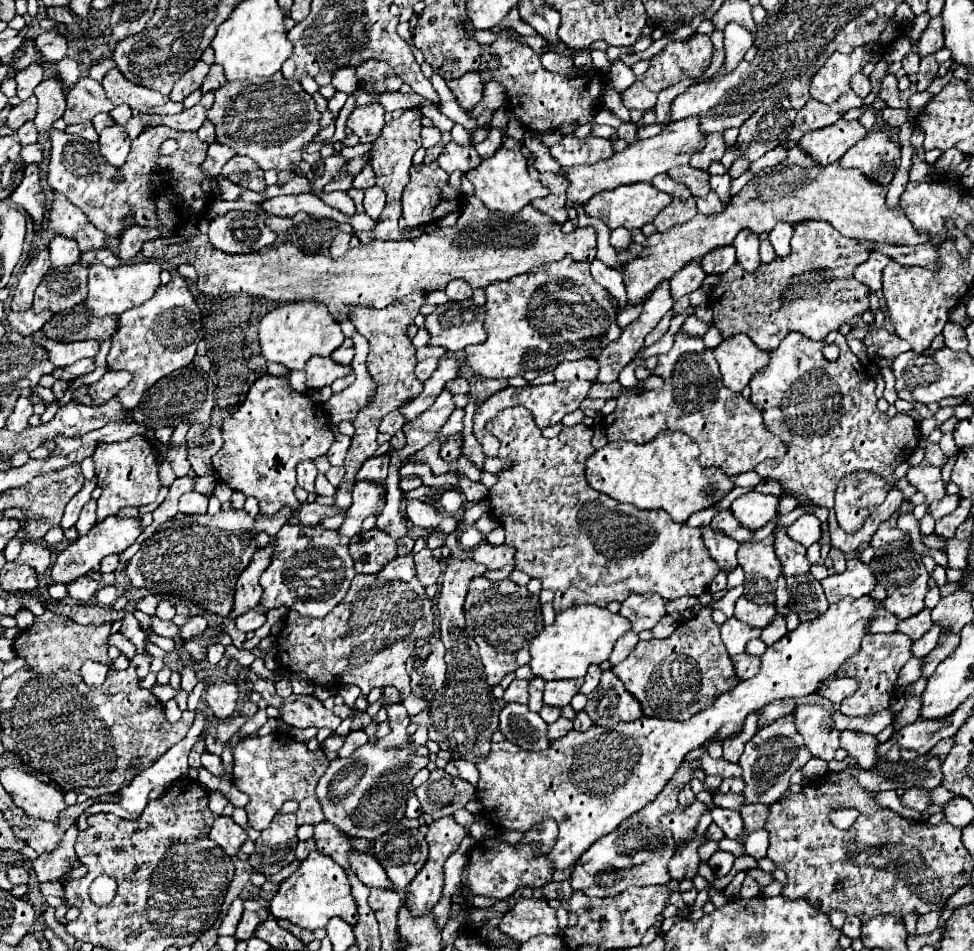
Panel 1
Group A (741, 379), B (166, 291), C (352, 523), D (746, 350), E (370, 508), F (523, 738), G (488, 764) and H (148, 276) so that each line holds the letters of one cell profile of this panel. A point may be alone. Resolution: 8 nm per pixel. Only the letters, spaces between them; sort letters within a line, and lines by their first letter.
A D
B
C E
F
G
H

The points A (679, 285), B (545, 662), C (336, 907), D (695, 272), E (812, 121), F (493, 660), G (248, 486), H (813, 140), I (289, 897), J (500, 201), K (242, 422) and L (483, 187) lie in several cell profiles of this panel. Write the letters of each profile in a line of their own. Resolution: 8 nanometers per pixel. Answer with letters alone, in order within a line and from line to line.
A D
B
C I
E
F
G K
H
J L

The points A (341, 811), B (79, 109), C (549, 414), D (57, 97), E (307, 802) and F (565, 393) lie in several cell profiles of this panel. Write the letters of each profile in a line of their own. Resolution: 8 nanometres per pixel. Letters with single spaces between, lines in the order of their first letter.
A
B
C F
D
E

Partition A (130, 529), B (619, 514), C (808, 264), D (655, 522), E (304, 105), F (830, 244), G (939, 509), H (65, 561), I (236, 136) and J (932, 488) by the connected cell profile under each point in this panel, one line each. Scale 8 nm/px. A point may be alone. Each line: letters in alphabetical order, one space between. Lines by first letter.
A H
B D
C F
E I
G
J

